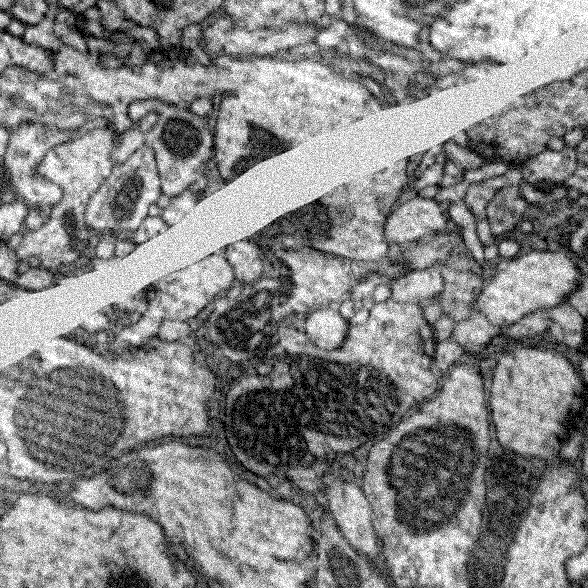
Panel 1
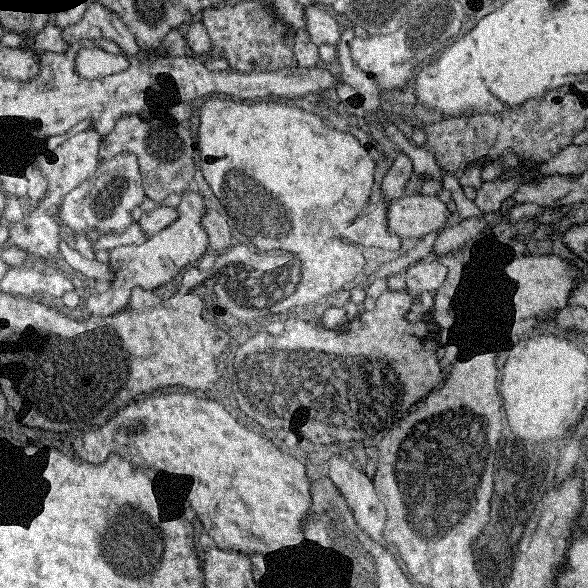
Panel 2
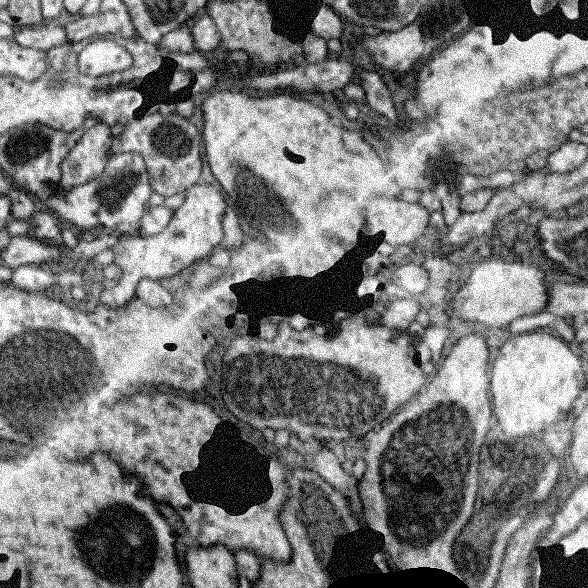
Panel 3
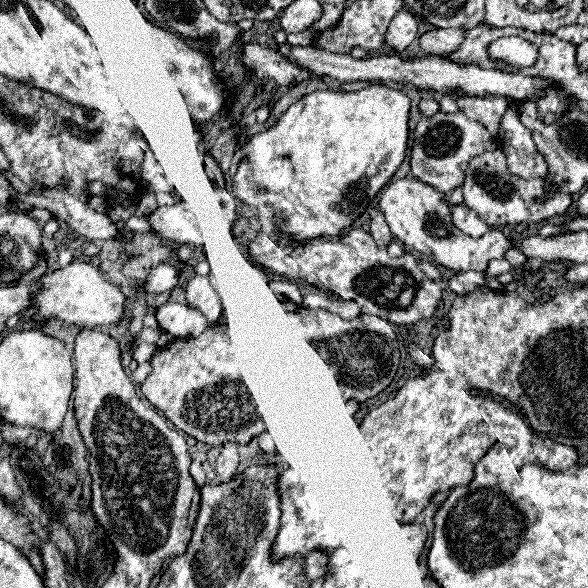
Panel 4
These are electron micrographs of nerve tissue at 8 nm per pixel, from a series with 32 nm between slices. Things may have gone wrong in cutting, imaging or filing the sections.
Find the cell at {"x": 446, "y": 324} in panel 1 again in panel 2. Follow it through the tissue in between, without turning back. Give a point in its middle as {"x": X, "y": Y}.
{"x": 444, "y": 320}

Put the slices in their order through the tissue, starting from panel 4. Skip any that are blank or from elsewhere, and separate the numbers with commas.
4, 3, 2, 1

